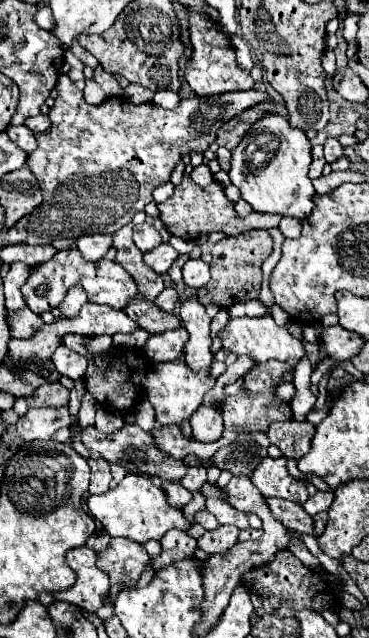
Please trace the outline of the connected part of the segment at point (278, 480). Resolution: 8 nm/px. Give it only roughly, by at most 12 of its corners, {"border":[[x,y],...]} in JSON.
{"border":[[265,458],[249,476],[263,498],[305,502],[307,480],[287,458]]}

